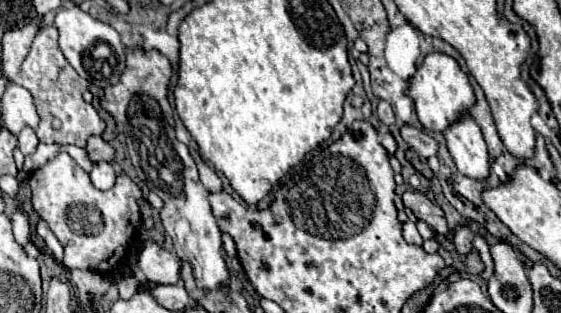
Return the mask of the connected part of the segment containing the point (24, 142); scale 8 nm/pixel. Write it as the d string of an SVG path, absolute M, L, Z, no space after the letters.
M30 127L22 129L20 135L18 135L18 149L20 149L24 155L30 155L30 153L36 151L36 147L38 147L38 137L36 137L36 133L34 133Z

